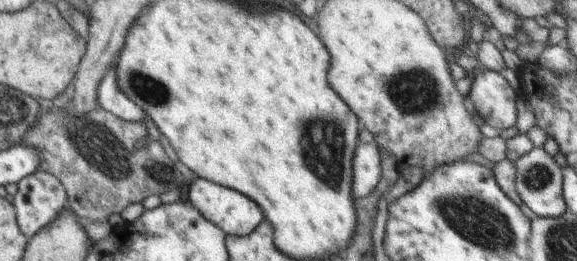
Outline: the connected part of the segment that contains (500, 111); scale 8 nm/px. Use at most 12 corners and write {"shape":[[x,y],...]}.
{"shape":[[499,72],[475,74],[475,113],[499,131],[515,126],[517,96]]}

